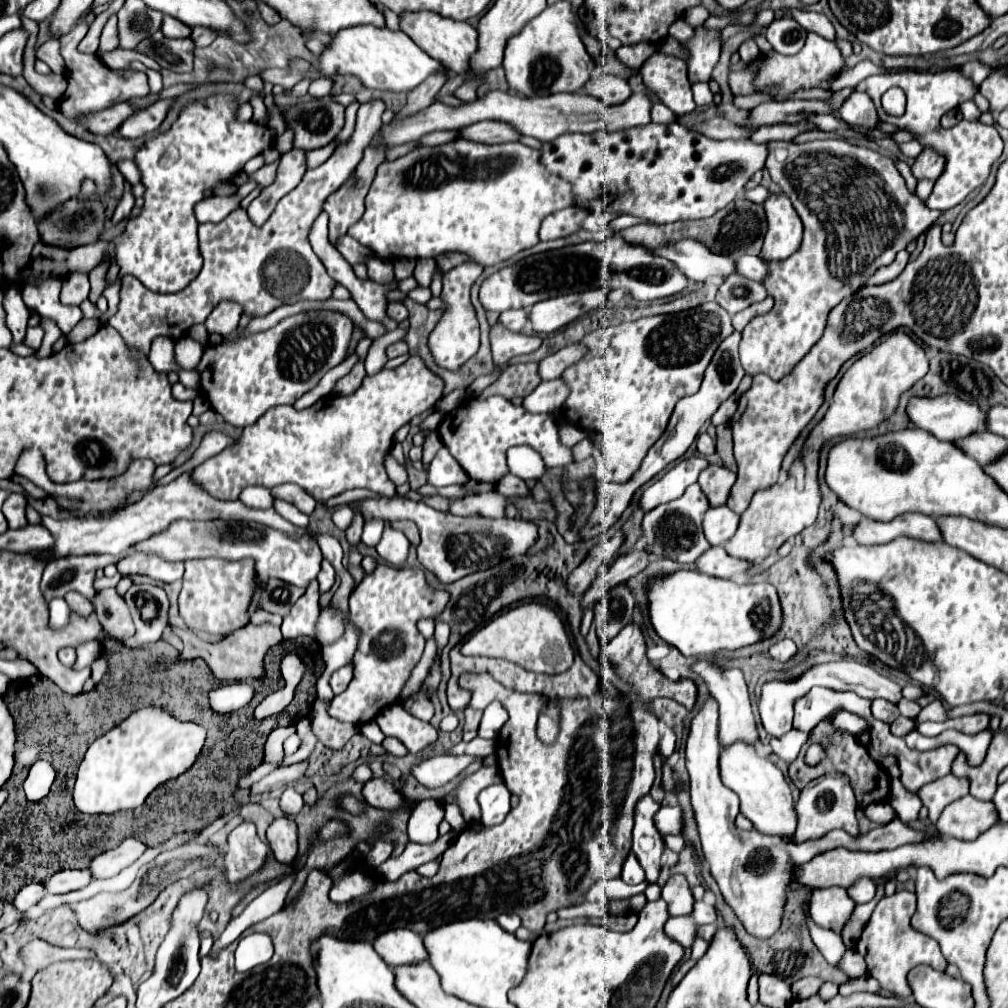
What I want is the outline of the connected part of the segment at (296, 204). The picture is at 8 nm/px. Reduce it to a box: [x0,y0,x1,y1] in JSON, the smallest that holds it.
[104,100,384,356]

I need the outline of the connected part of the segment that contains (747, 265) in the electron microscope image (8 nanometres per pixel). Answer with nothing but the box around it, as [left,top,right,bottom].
[736,256,768,282]

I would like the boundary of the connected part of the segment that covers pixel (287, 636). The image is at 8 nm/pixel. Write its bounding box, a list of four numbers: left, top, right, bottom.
[282,580,322,640]

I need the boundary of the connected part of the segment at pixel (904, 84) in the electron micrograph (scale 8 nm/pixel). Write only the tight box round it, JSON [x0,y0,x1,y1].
[856,72,1002,210]

